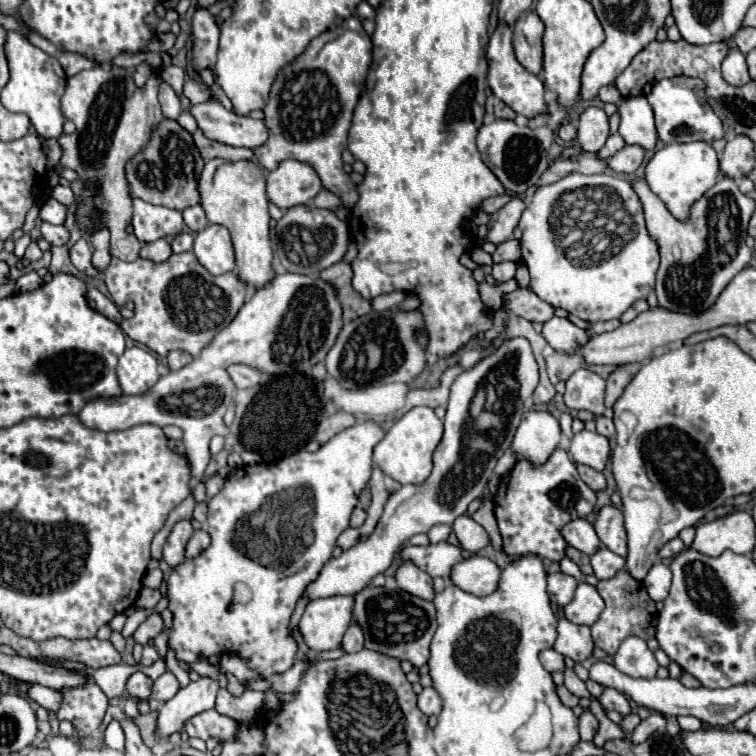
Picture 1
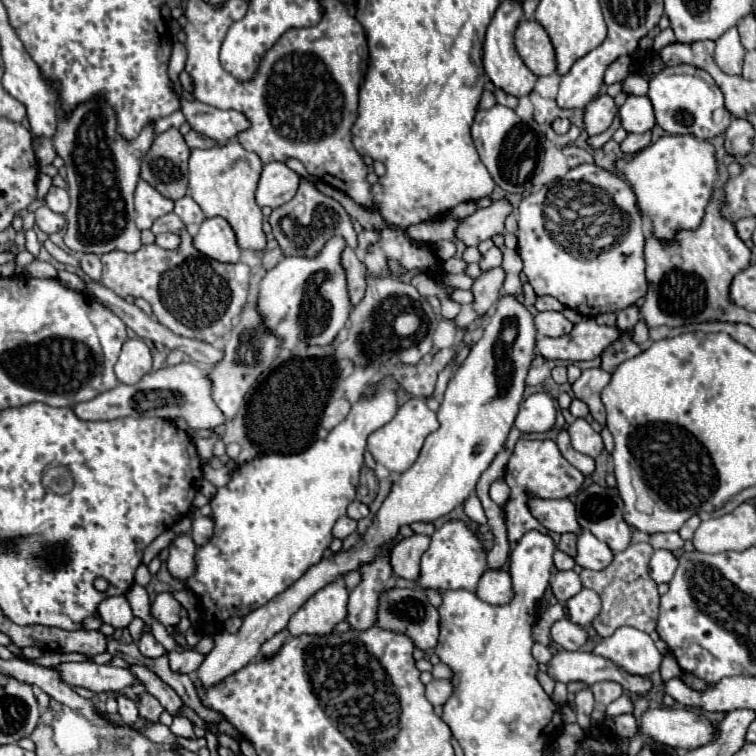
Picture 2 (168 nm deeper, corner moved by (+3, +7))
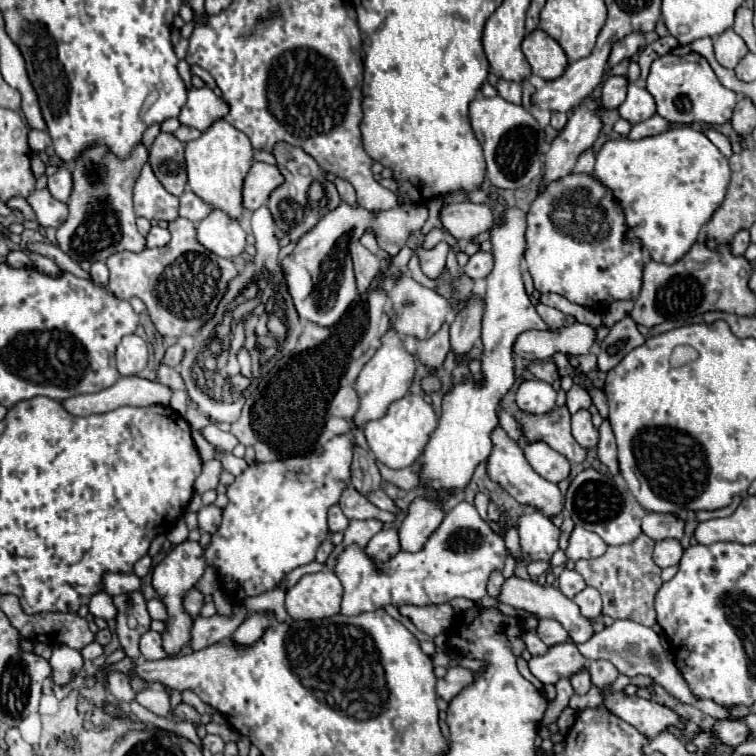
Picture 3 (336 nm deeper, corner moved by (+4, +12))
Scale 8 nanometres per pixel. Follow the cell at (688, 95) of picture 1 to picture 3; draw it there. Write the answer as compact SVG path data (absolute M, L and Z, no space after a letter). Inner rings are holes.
M699 54L689 56L661 56L651 64L651 72L647 78L647 90L655 98L657 114L663 116L671 124L725 124L731 120L733 108L737 104L737 94L721 86L709 62Z

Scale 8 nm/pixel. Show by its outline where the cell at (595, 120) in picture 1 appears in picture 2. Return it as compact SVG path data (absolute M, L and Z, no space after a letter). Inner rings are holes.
M598 95L594 101L590 101L584 115L588 135L604 133L612 125L616 113L618 113L618 107L610 95Z

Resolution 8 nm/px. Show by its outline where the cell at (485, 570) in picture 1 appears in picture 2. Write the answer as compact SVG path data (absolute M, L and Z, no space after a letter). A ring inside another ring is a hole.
M486 571L478 583L476 595L490 605L508 605L514 597L510 575L506 571Z

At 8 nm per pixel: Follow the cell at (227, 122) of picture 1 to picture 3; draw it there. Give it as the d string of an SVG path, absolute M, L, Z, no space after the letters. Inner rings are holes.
M191 88L187 94L187 104L179 114L179 122L205 132L211 124L229 114L229 104L217 96L211 88Z

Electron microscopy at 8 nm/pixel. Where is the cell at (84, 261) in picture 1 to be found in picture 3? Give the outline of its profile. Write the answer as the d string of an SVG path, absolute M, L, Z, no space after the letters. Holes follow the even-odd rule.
M93 262L93 264L91 264L91 276L93 276L95 282L107 284L107 280L109 280L109 270L107 270L105 262Z

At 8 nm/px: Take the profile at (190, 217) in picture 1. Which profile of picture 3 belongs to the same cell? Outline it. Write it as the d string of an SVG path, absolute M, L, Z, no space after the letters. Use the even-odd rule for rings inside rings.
M189 188L181 194L181 206L179 206L179 216L183 216L183 218L187 218L187 220L193 220L193 222L199 222L199 220L203 220L209 212L211 212L211 208L199 198L199 196L195 196Z

